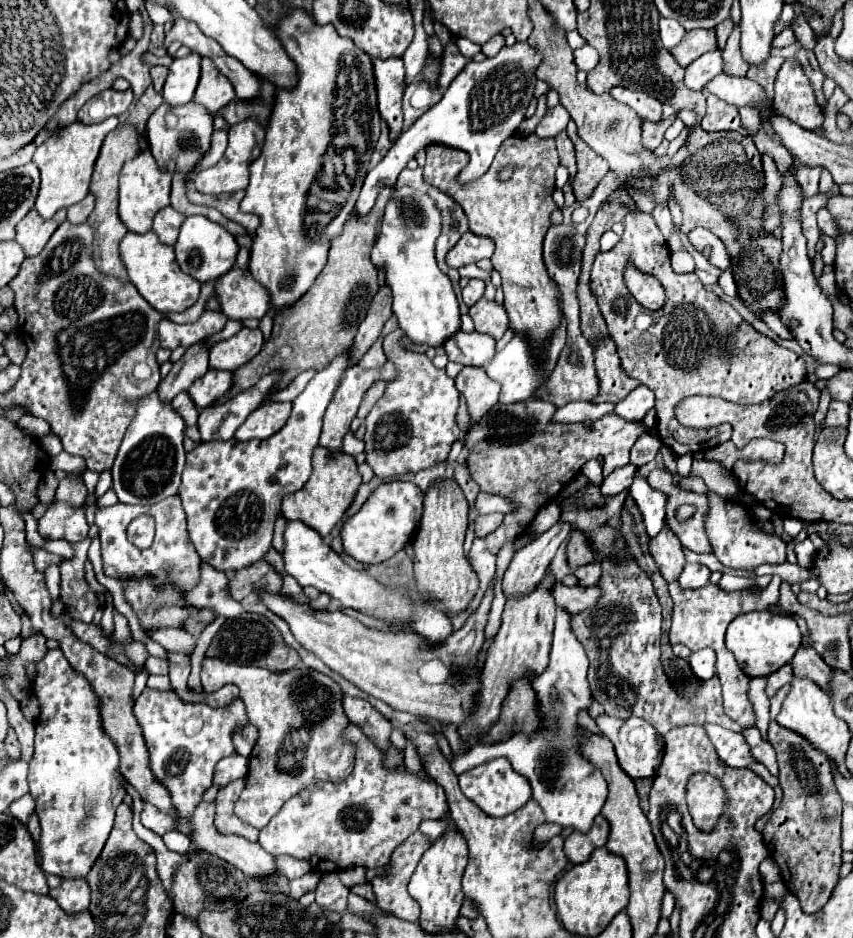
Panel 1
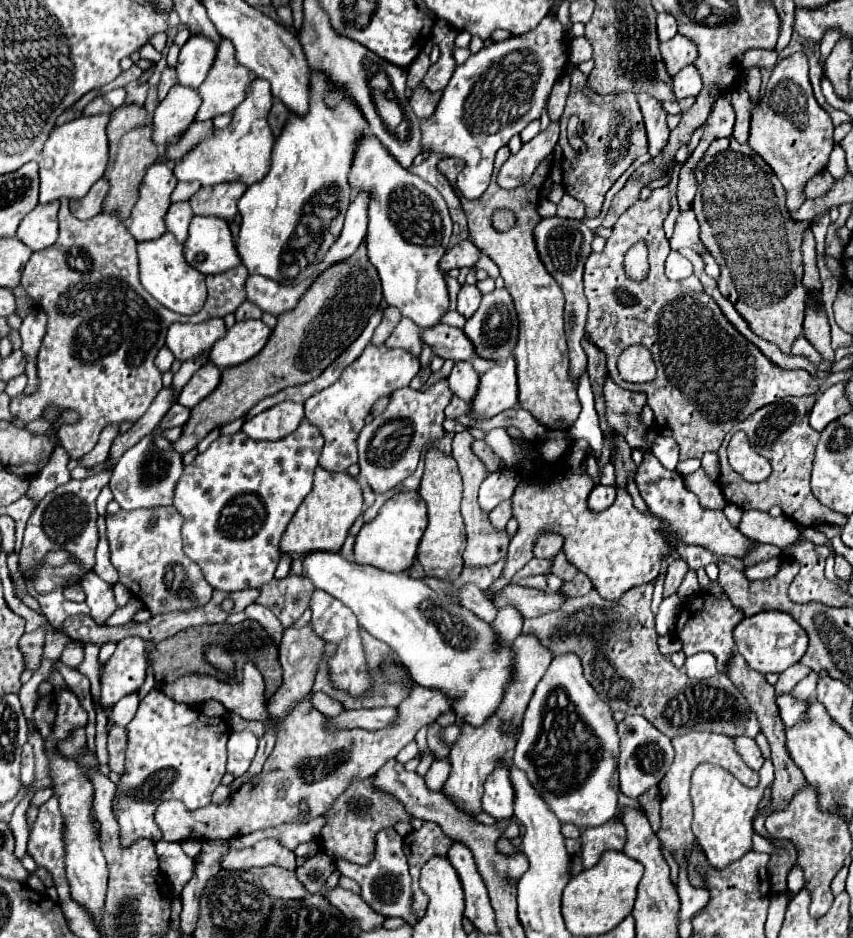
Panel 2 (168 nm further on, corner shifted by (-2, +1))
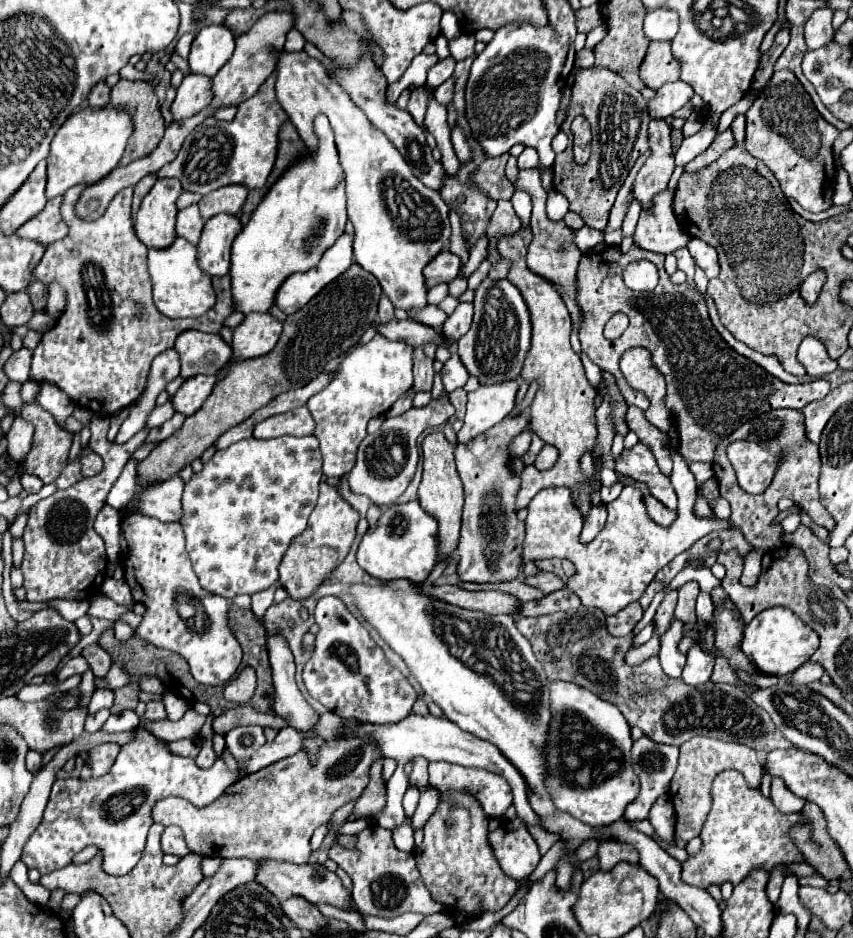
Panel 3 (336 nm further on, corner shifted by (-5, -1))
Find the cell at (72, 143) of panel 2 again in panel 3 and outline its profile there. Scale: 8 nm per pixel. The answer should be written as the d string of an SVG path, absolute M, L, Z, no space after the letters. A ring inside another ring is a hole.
M86 107L62 125L52 139L52 149L46 159L48 163L48 183L46 183L46 197L54 199L64 195L70 187L80 183L96 183L104 175L108 175L120 161L126 141L132 133L132 121L126 111L118 111L116 107L92 109Z

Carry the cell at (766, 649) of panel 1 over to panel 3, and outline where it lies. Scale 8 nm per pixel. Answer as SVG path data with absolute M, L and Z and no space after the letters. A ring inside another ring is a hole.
M772 607L762 613L758 613L750 623L744 627L744 639L742 639L742 651L752 661L752 665L766 675L788 675L796 671L800 665L804 665L814 651L818 649L818 637L816 631L810 629L800 617L796 617L790 609L784 607Z

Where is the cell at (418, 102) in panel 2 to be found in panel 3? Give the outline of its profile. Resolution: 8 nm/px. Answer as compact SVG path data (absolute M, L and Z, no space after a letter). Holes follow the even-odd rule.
M450 77L448 81L444 81L438 89L436 89L436 101L440 105L448 105L452 101L452 85L454 85L454 77Z

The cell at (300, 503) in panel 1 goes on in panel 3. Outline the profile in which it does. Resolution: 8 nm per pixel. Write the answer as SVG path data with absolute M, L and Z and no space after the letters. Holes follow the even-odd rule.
M328 483L320 485L320 497L308 519L308 527L304 529L304 533L300 533L300 537L296 537L296 541L292 541L278 569L280 583L290 597L298 601L306 599L330 575L330 571L344 561L356 537L358 519L360 519L358 511L352 509L352 505L338 493L334 485Z

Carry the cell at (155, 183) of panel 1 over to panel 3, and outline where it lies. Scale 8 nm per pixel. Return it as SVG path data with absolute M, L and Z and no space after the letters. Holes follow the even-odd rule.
M158 179L150 193L142 199L136 213L136 235L150 249L164 249L176 239L176 199L182 193L182 185L176 179Z

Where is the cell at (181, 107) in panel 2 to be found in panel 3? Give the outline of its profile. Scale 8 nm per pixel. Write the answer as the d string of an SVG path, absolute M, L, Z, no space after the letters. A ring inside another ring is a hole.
M194 73L186 75L182 85L178 87L176 99L174 99L172 107L170 107L172 119L174 121L186 119L186 117L196 115L200 109L204 109L212 101L210 85L212 85L212 81L208 77L194 75Z

